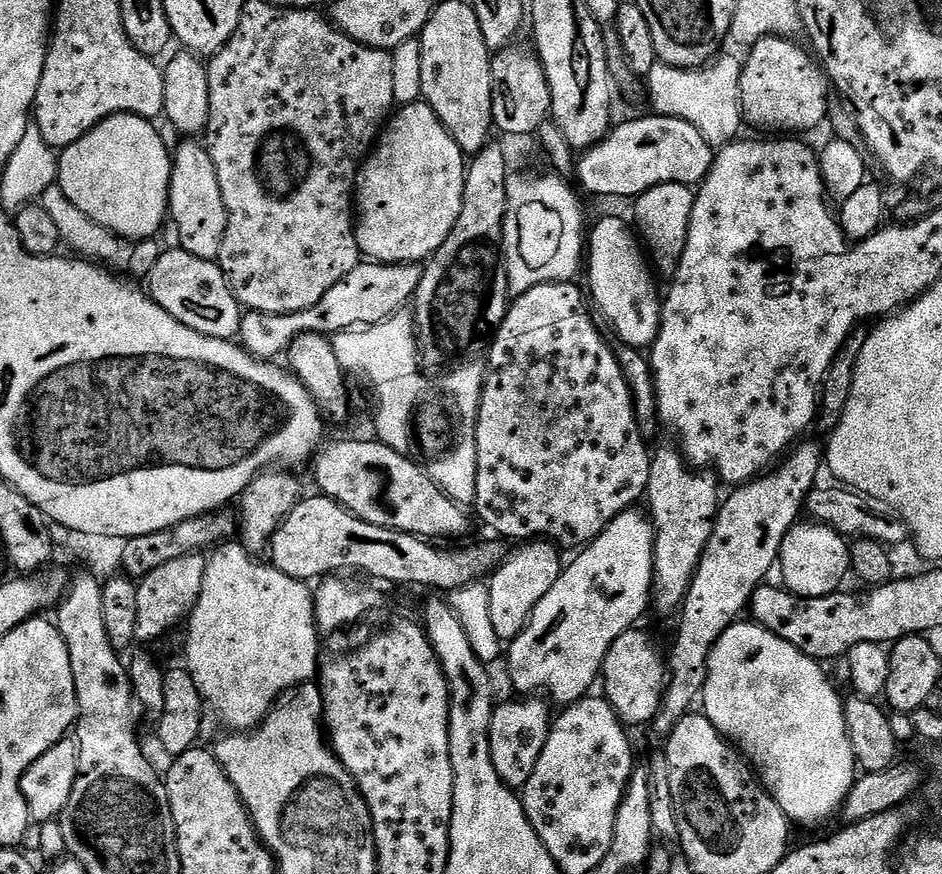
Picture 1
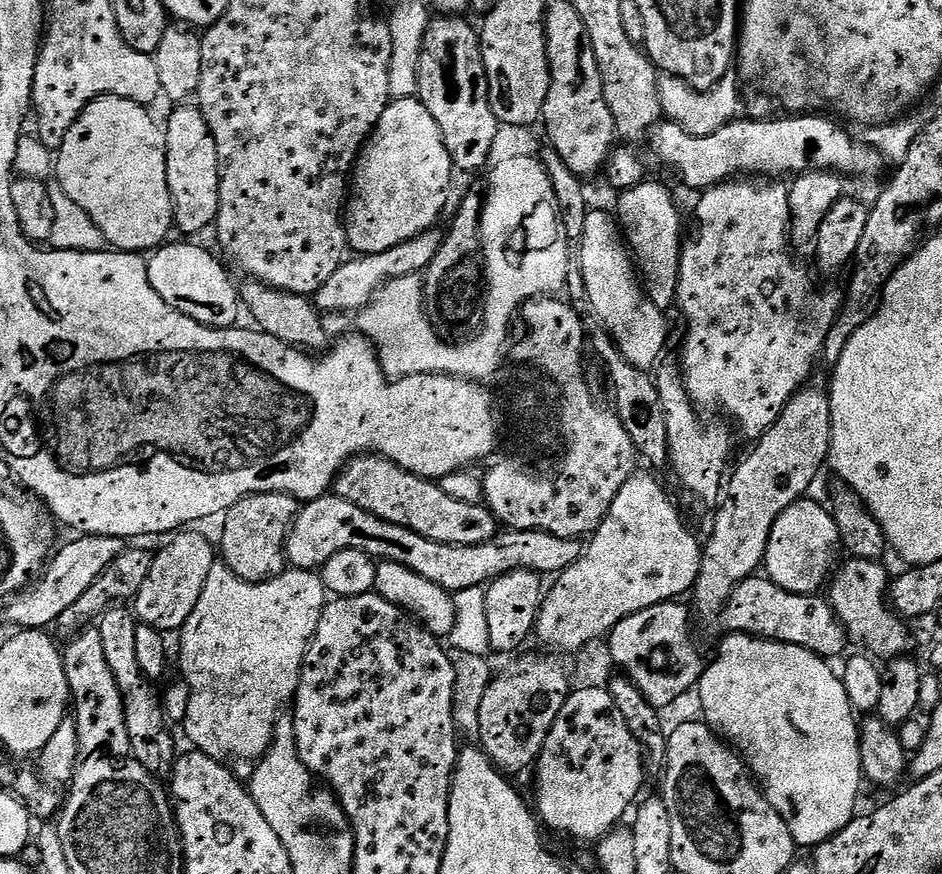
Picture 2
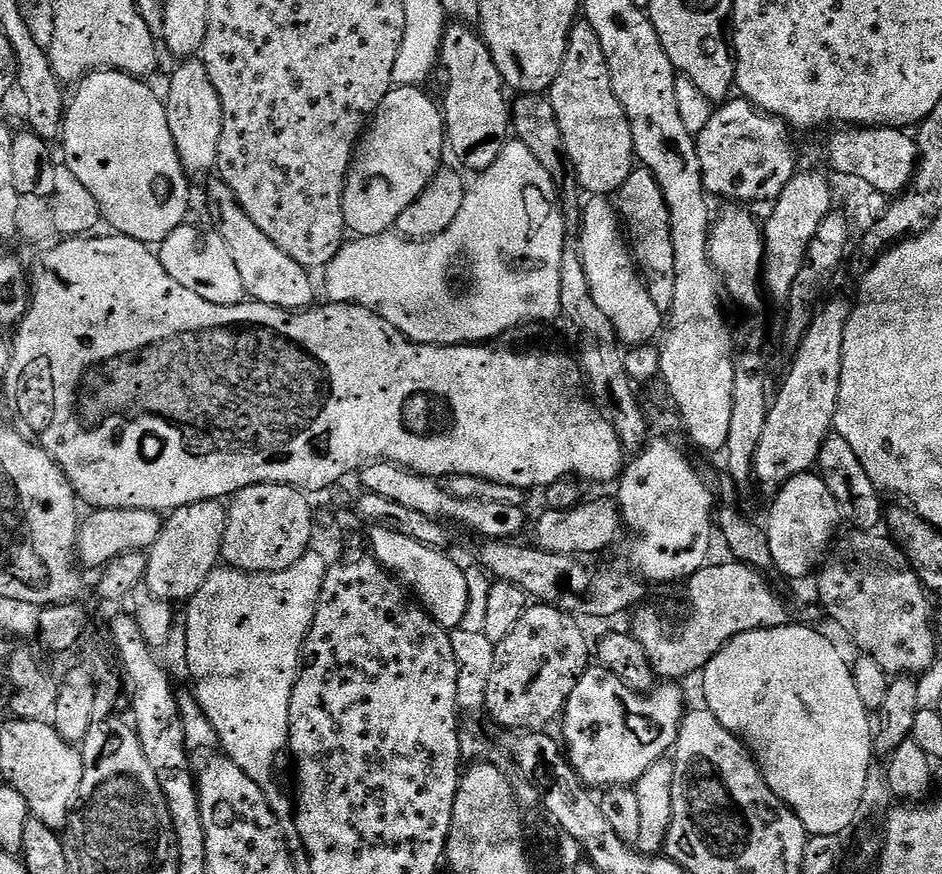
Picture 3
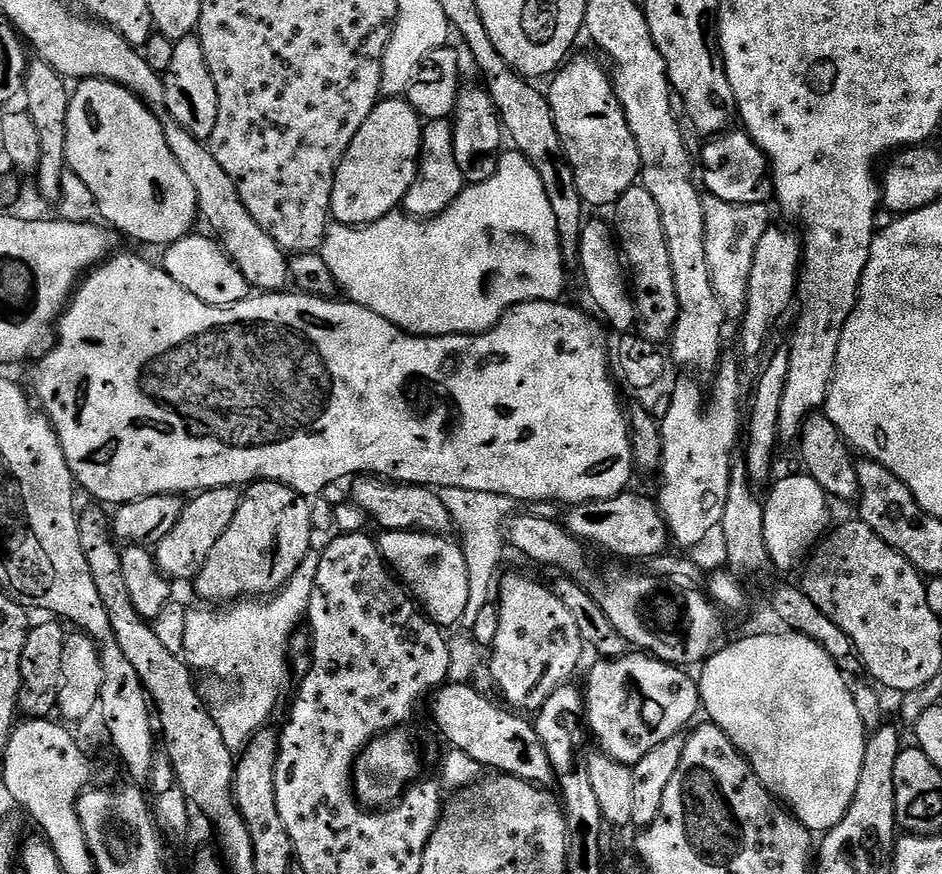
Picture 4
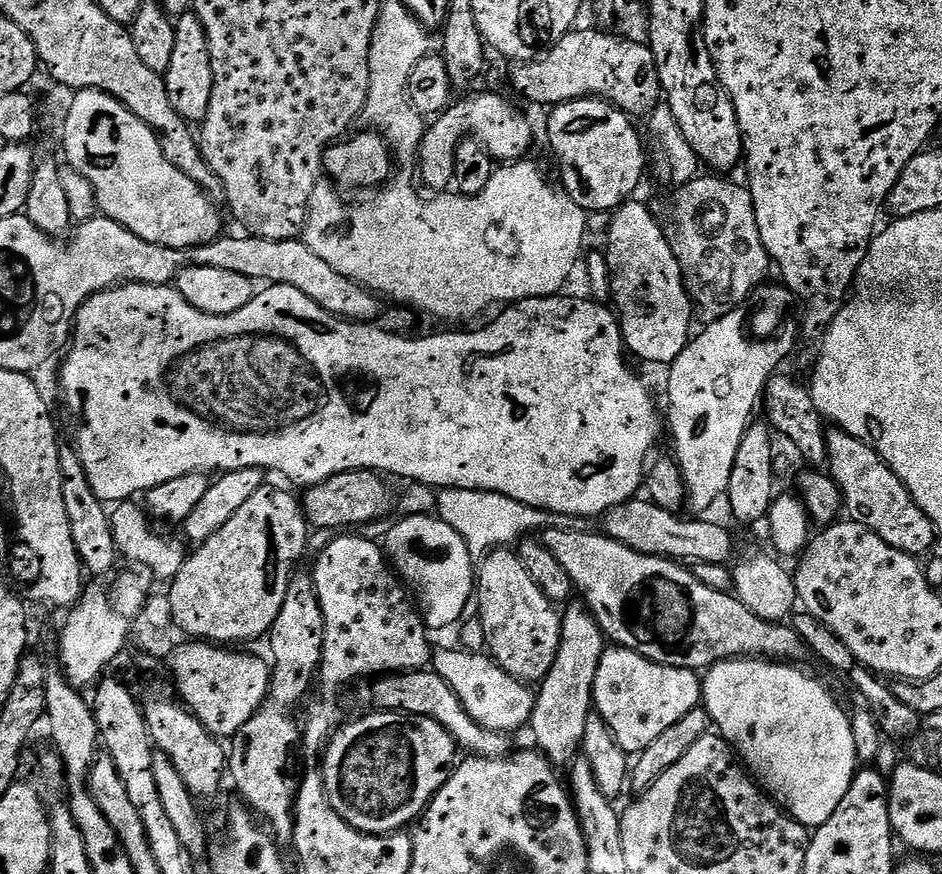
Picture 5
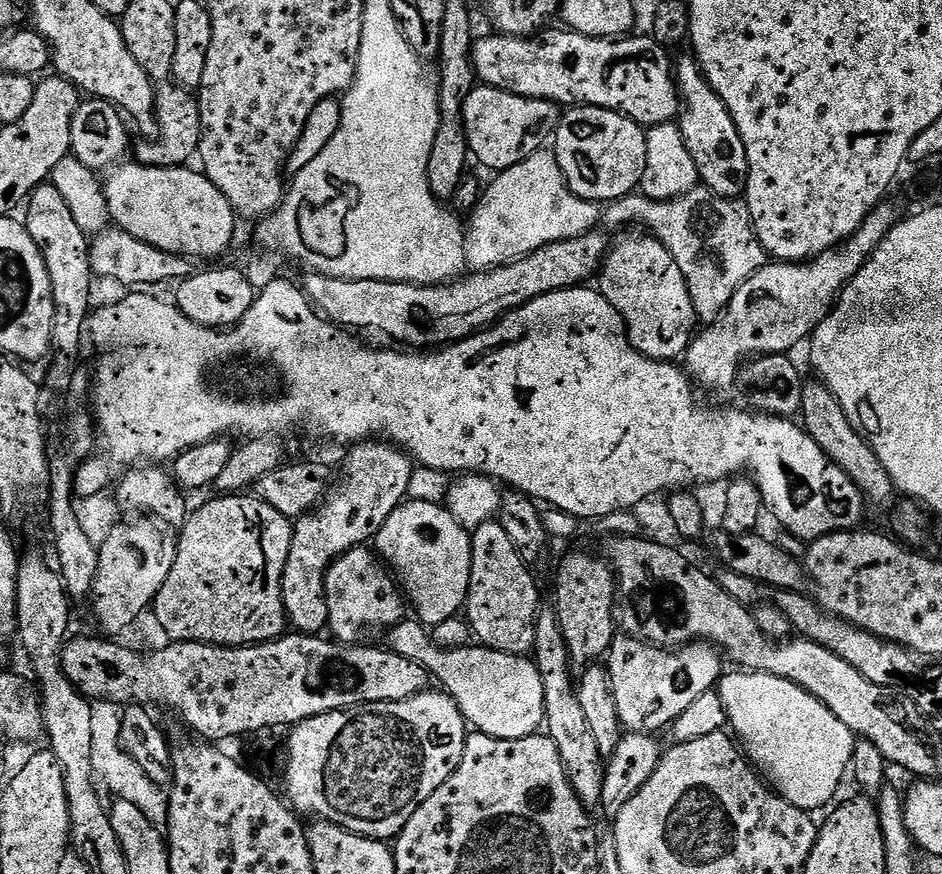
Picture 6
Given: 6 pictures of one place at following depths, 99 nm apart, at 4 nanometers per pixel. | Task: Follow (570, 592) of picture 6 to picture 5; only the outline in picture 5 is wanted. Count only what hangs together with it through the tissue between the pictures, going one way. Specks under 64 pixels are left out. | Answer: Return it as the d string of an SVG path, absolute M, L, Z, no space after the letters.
M583 604L567 605L561 617L563 626L558 658L550 674L541 681L535 708L529 720L529 729L539 751L555 767L562 768L574 762L585 736L586 719L592 714L594 679L597 677L601 656L606 651L606 637L591 611Z

